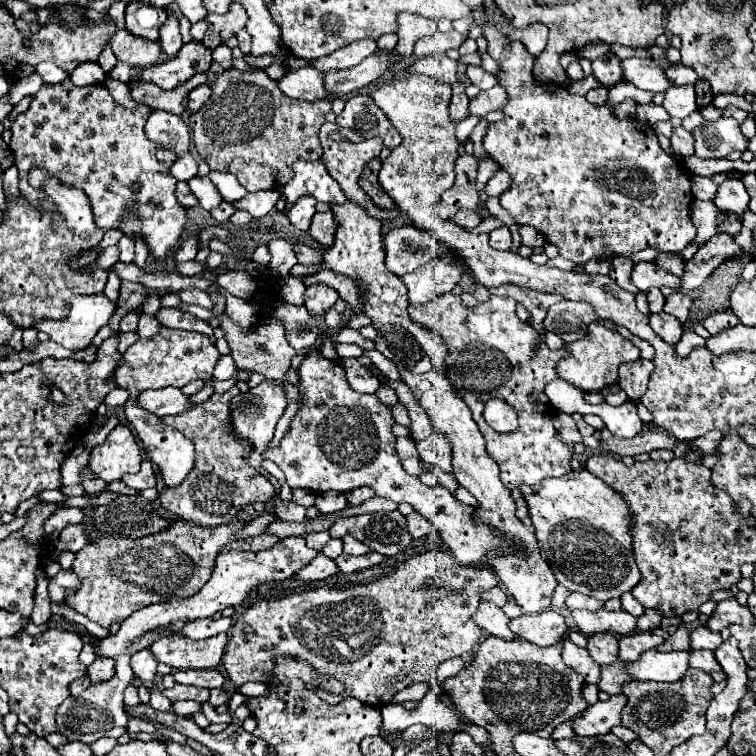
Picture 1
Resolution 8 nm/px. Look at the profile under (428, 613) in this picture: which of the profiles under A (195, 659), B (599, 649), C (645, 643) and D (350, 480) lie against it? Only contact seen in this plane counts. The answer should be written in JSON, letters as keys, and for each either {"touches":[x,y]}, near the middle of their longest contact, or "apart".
{"A":{"touches":[224,648]},"B":"apart","C":"apart","D":{"touches":[460,564]}}

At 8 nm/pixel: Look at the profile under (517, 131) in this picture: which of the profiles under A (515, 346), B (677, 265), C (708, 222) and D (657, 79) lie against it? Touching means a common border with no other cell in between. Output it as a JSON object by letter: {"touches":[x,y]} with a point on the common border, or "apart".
{"A":"apart","B":{"touches":[670,252]},"C":{"touches":[692,221]},"D":{"touches":[638,87]}}

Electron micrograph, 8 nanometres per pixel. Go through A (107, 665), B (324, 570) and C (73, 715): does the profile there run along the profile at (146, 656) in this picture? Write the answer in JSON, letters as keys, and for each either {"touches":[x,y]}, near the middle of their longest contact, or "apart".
{"A":"apart","B":"apart","C":{"touches":[131,666]}}

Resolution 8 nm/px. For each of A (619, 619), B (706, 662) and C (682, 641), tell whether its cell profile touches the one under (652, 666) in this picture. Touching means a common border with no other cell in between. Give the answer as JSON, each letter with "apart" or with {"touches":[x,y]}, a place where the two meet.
{"A":"apart","B":{"touches":[688,658]},"C":{"touches":[672,650]}}

